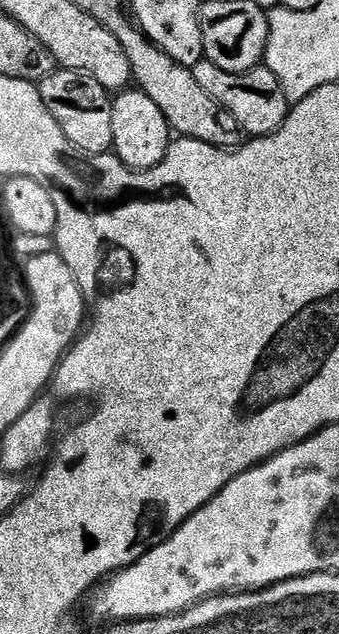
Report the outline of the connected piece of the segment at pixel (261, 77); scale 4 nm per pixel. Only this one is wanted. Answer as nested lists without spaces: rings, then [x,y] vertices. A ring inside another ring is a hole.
[[[204,59],[198,61],[191,70],[193,79],[197,79],[198,85],[209,95],[209,99],[213,99],[220,109],[233,115],[244,134],[267,137],[285,123],[289,108],[287,96],[285,91],[281,91],[281,83],[277,83],[277,75],[273,75],[273,71],[266,67],[250,69],[244,73],[230,73],[221,71],[217,63]]]

